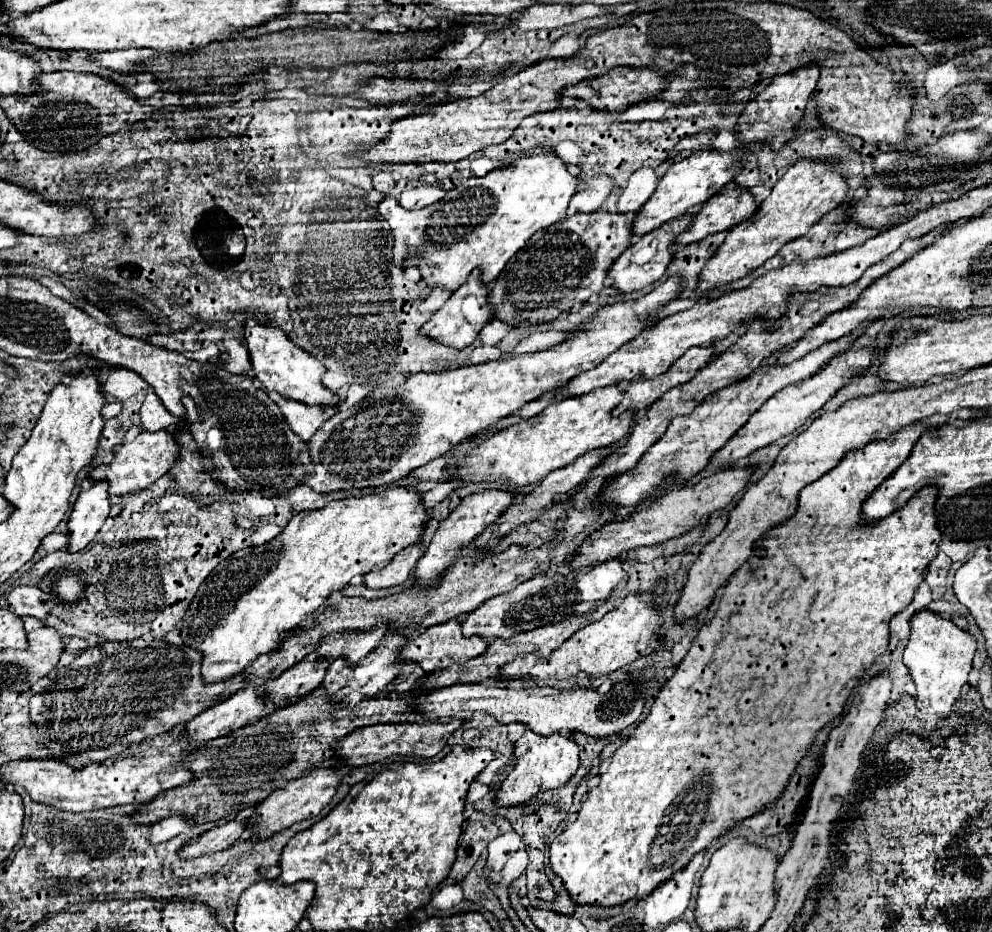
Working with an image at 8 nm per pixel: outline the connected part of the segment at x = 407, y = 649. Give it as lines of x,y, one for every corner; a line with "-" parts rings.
452,618
450,622
444,622
444,624
438,624
438,626
430,626
430,630
424,630
422,634
418,634
418,638
410,640
402,648
400,658
404,662
418,662
422,666
422,670
428,674
428,672
434,672
438,668
440,670
450,668
452,664
464,664
464,662
484,654
486,648
488,648
488,640
484,636
466,638
462,634
462,618

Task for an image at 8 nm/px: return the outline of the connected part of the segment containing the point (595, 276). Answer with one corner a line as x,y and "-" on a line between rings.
578,212
546,230
536,232
530,242
526,242
526,246
504,266
498,282
494,280
490,284
490,304
494,306
494,316
516,326
520,320
532,316
522,312
562,304
584,304
592,294
604,288
610,266
618,254
632,244
634,218
634,212

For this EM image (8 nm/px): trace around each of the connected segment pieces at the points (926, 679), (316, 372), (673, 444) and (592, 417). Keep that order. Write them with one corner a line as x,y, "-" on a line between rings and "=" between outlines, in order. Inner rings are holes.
930,610
916,612
910,620
910,626
912,630
904,650
904,664
910,670
910,676
918,690
916,704
924,712
924,708
932,706
934,700
934,706
940,706
940,710
948,706
950,712
952,704
960,696
960,688
968,682
976,654
976,640
968,632
960,630
952,620
942,618
940,614
934,614
=
248,318
244,324
244,340
250,352
254,376
264,384
266,390
274,390
288,400
296,400
296,402
310,404
310,406
314,404
316,406
336,406
338,404
338,396
326,390
320,382
322,374
326,372
324,364
310,352
298,348
282,328
266,326
266,324
256,322
254,318
=
866,320
858,326
858,330
854,330
854,334
846,334
838,340
826,342
820,348
808,352
806,356
802,356
798,362
792,364
780,364
776,354
770,356
768,360
764,360
752,374
750,378
746,376
740,382
734,382
732,386
726,386
724,390
718,390
714,394
710,394
702,404
696,406
694,414
688,414
686,418
674,418
666,430
666,434
648,450
646,458
642,458
642,462
638,464
638,470
632,470
630,474
620,474
618,478
614,478
614,482
610,482
610,490
606,490
606,498
610,498
610,502
618,502
618,506
636,506
640,504
640,500
648,498
654,488
660,486
660,480
666,478
668,474
674,474
678,484
686,484
690,478
694,478
696,474
700,474
710,456
722,448
726,444
728,438
732,438
736,434
738,428
742,428
748,418
770,398
774,396
778,390
802,382
804,378
814,376
820,368
824,368
830,358
846,352
848,348
854,346
854,342
862,336
862,332
872,324
872,320
=
606,386
550,404
538,416
496,432
492,438
472,450
472,454
460,462
458,478
464,482
496,482
506,478
506,482
516,486
540,482
550,472
572,464
586,452
608,448
610,444
624,440
630,434
636,412
628,410
620,416
612,416
612,410
622,398
624,392
618,386

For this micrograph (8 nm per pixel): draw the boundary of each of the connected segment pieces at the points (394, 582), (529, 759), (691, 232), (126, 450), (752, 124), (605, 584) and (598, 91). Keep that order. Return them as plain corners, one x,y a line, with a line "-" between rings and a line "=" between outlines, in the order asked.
418,544
408,546
406,550
398,552
392,562
382,568
380,572
370,572
364,576
364,584
368,588
390,588
390,586
398,586
402,582
406,582
406,578
412,574
412,570
416,568
418,558
422,556
422,548
=
526,730
526,734
516,742
514,752
516,752
518,760
516,760
514,770
508,774
508,778
502,782
502,786
500,786
500,790
496,794
498,806
524,804
532,796
536,796
538,790
560,788
560,786
564,786
570,780
570,776
580,766
578,744
566,734
540,736
540,734
534,734
532,730
=
742,186
722,190
710,202
702,206
702,210
694,216
692,226
678,238
678,244
692,244
712,236
716,232
730,230
740,222
750,220
758,212
756,196
=
160,430
160,432
140,432
132,442
124,442
118,446
118,450
114,452
114,458
110,464
100,464
96,468
90,470
90,478
92,480
106,480
110,484
110,494
122,496
128,492
136,492
142,488
148,488
152,482
156,482
160,476
164,476
176,456
178,456
178,438
174,432
168,430
=
814,62
798,70
792,70
788,74
772,78
772,82
756,96
756,102
750,100
744,112
740,114
736,128
740,134
740,142
770,142
774,144
774,148
780,148
784,142
788,142
792,138
792,130
798,126
804,114
804,108
818,84
818,78
820,78
820,66
=
606,560
602,564
592,566
590,572
578,574
576,578
576,588
582,594
582,600
586,602
604,602
610,598
614,588
626,580
630,572
622,568
622,560
=
618,66
618,68
608,70
606,74
600,74
600,76
584,80
580,84
562,88
564,96
582,98
592,108
608,110
608,112
622,112
622,110
626,110
626,106
630,106
634,102
650,100
650,98
654,98
654,94
658,94
658,90
662,90
662,76
658,72
654,72
650,68
632,68
632,66

